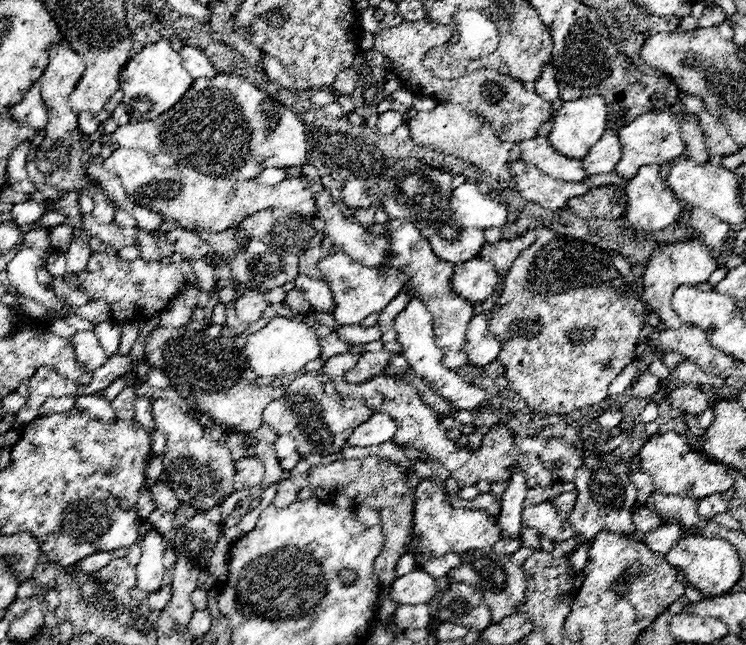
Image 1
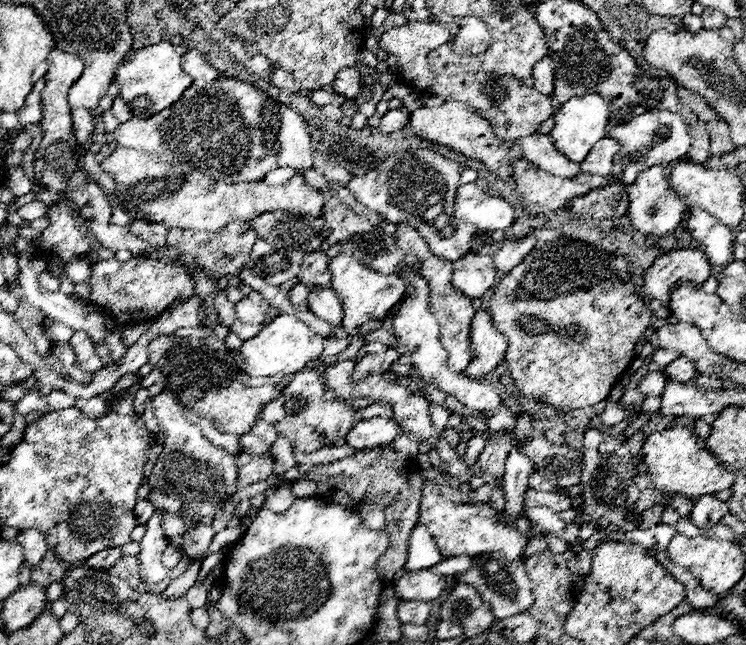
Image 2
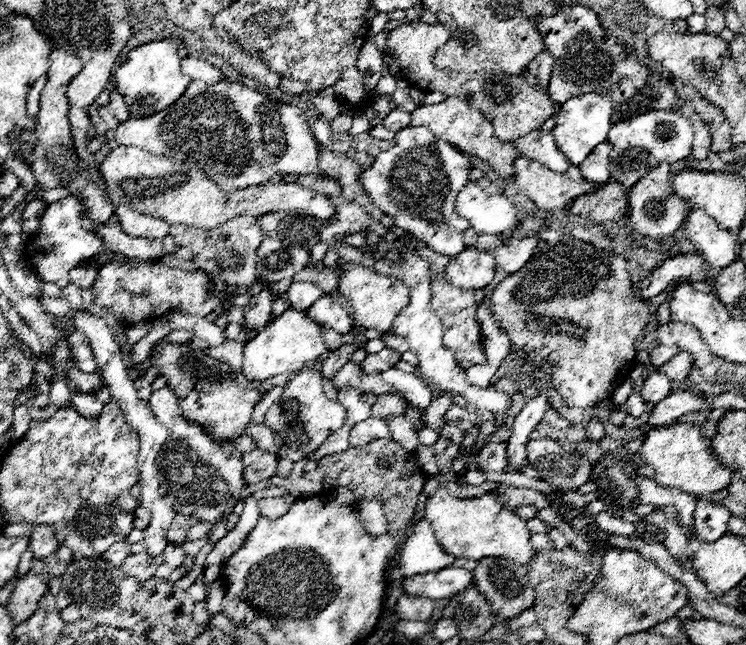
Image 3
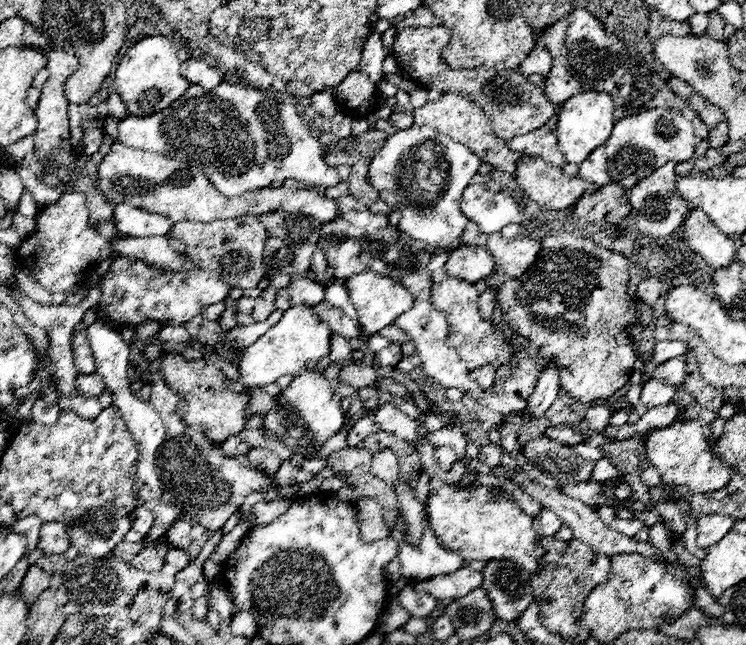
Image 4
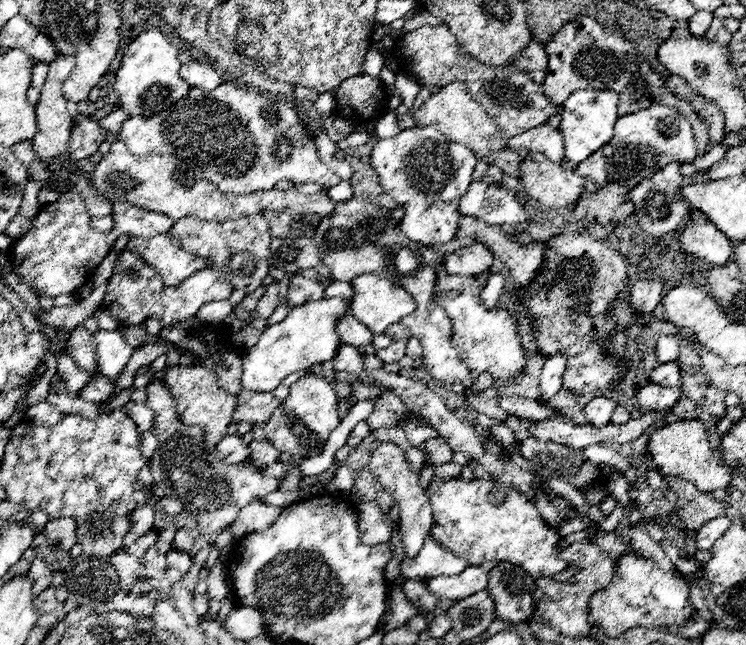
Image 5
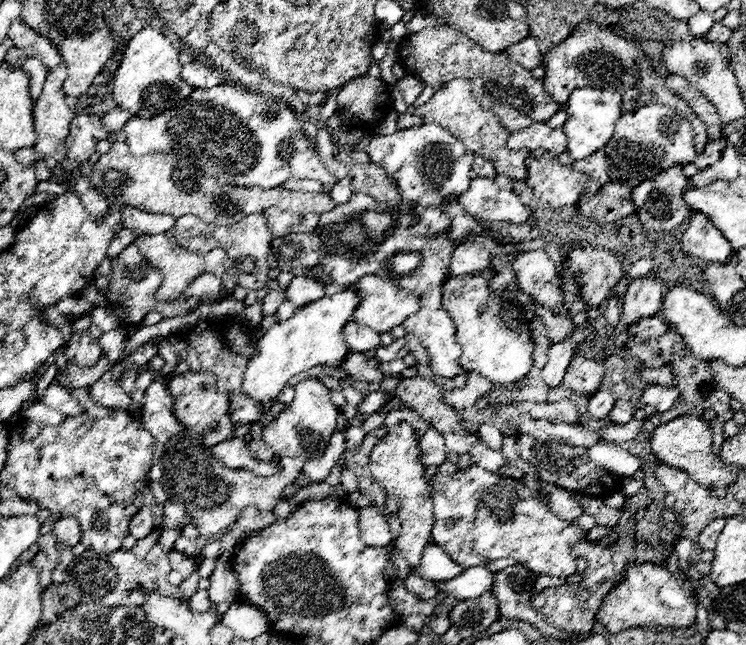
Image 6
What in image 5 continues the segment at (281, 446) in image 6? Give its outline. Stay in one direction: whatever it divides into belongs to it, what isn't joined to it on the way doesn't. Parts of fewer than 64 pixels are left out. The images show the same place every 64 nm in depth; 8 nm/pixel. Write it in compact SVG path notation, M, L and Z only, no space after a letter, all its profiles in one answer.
M306 374L304 378L300 378L290 386L288 398L282 400L282 404L264 424L264 432L266 440L280 452L310 458L322 454L328 436L332 434L332 430L338 428L338 424L340 424L338 402L332 384L316 374Z

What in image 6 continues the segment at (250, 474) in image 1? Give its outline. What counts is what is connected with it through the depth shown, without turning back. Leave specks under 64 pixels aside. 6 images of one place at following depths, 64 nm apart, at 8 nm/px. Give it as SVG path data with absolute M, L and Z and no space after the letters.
M252 440L252 442L248 444L248 450L250 450L252 456L254 456L256 460L260 460L260 462L272 462L272 460L274 460L274 452L268 450L266 442L262 442L262 440Z

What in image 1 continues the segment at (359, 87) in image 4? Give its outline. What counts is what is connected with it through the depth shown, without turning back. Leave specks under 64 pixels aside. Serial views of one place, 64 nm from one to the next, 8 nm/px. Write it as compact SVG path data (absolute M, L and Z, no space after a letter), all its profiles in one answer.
M352 68L342 70L342 72L336 76L334 84L332 84L332 92L334 92L334 94L352 94L354 88L356 88L356 72L354 72Z

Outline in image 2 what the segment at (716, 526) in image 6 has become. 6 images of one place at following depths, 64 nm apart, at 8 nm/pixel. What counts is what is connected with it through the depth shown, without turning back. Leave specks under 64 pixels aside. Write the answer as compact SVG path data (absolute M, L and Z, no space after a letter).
M708 496L708 498L698 498L694 502L694 510L692 510L692 524L696 524L698 528L712 528L714 524L720 522L720 518L728 514L728 504Z

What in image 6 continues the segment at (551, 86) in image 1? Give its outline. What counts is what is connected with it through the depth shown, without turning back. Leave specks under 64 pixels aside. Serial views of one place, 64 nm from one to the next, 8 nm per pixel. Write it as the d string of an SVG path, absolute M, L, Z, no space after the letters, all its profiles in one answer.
M532 36L526 38L524 42L516 44L516 46L510 46L508 54L510 54L510 58L514 62L518 62L520 66L524 66L528 70L542 66L542 58L544 58L544 54L538 48L538 42Z

